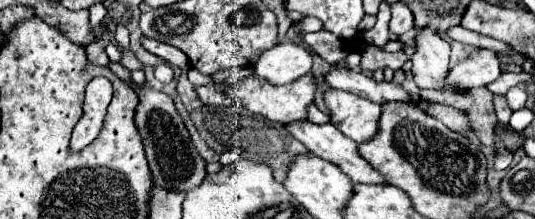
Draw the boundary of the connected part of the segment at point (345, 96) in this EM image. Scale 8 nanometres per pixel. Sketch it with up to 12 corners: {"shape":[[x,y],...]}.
{"shape":[[329,88],[331,122],[355,142],[377,134],[381,106]]}

